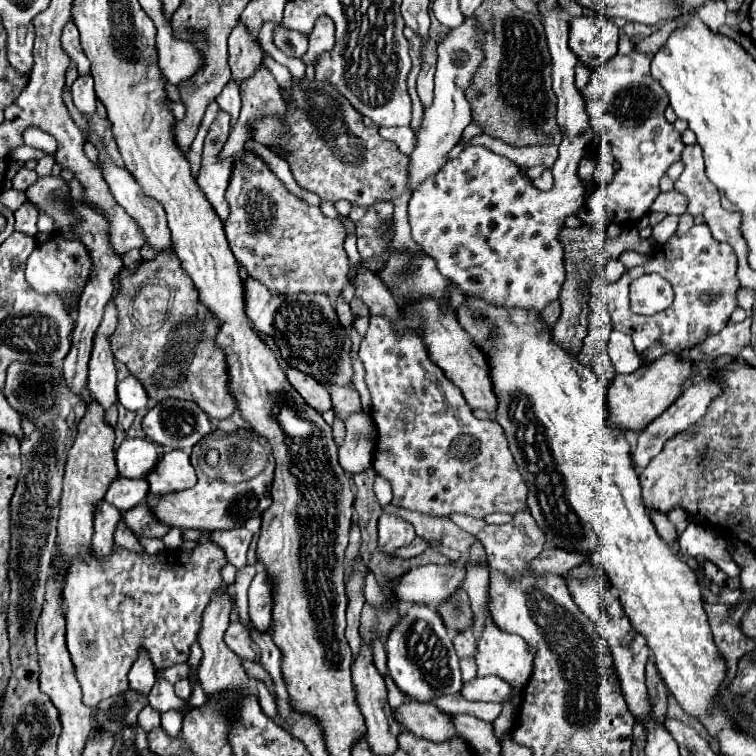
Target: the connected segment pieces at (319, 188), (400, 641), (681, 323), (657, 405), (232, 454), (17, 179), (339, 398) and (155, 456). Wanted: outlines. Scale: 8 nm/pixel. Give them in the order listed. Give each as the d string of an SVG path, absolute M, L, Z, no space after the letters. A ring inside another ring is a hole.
M306 79L302 81L302 85L298 85L294 81L292 87L292 99L294 99L294 107L288 107L288 115L286 115L286 127L282 127L276 119L272 117L264 117L258 121L252 121L250 127L254 131L254 139L260 141L262 145L274 145L274 143L282 143L286 149L290 149L290 169L292 175L296 179L296 183L302 189L308 189L312 193L316 193L320 199L332 201L336 203L338 199L346 199L352 205L366 205L366 187L368 187L368 205L376 203L376 201L384 201L384 199L394 199L392 203L395 206L394 220L394 236L391 245L395 249L404 251L412 251L412 253L422 251L422 248L413 241L411 237L411 228L407 218L407 205L411 198L411 191L408 189L408 157L400 153L398 145L392 141L386 141L378 135L376 127L366 127L362 123L360 113L328 83L320 83L320 81L312 81L308 83Z
M412 603L404 617L400 617L400 621L392 627L386 637L386 655L394 683L410 699L426 703L438 695L458 693L462 687L458 657L448 637L448 629L444 629L440 613L424 603Z
M704 223L694 225L686 235L682 237L674 235L670 241L662 245L662 249L658 245L654 249L650 263L628 269L620 281L606 285L604 301L612 317L612 325L616 331L622 331L632 337L638 353L646 351L656 339L660 339L674 353L700 345L708 335L718 333L728 323L732 311L736 309L734 293L740 287L736 279L736 267L738 263L736 263L736 253L732 251L732 247L728 247L728 243L714 241L708 225ZM642 273L658 273L670 281L676 293L670 309L656 313L652 317L634 315L628 309L626 305L628 283L632 283L632 279L636 279Z
M662 355L652 363L644 363L634 373L616 375L608 387L608 425L620 429L624 433L640 433L652 419L656 419L662 411L666 411L680 395L680 387L692 375L692 361L688 357Z
M238 429L232 433L212 431L202 441L196 443L196 447L192 449L192 459L194 459L194 469L196 469L196 477L198 477L198 483L192 489L172 491L158 499L152 493L148 493L146 505L152 507L152 515L156 515L156 519L160 519L160 523L168 523L170 527L178 527L178 529L226 531L226 529L242 527L250 517L258 517L272 503L272 499L270 499L270 483L272 483L272 475L274 475L272 449L264 437L252 433L250 429ZM210 449L216 449L220 453L220 461L214 467L210 467L204 461L204 457Z
M22 167L22 169L18 169L18 173L14 175L12 183L14 183L14 187L18 187L18 189L26 191L26 187L30 185L30 179L32 179L32 185L34 185L34 183L36 183L36 179L38 179L38 175L36 175L34 171L26 171L26 169Z
M330 385L328 389L330 389L330 397L332 397L334 411L342 419L346 419L350 413L362 409L360 395L358 395L358 391L352 385Z
M148 437L142 439L124 439L122 445L116 449L116 467L120 477L140 479L144 477L156 461L162 457L164 449L150 441Z

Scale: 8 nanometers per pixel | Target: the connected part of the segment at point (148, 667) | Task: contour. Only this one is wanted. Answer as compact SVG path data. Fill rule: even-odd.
M140 647L138 659L136 659L136 663L132 665L132 669L130 669L130 673L128 673L130 687L132 687L134 691L150 693L152 685L156 683L154 673L156 673L156 669L154 669L154 665L152 665L152 661L150 661L148 651L146 651L144 647Z

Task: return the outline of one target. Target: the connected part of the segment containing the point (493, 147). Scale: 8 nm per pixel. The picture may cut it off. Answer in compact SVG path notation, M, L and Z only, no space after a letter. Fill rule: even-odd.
M486 133L472 139L470 145L482 145L488 147L490 151L508 157L510 161L514 161L516 165L524 165L524 167L534 167L534 165L544 165L544 167L552 167L554 161L558 159L558 147L512 147L506 145L494 137L488 137Z

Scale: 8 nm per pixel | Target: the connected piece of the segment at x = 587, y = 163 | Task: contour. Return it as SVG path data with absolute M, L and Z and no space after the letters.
M588 157L580 159L580 163L578 163L578 177L580 177L580 179L592 179L594 165L596 165L596 163L594 163L592 159L588 159Z

